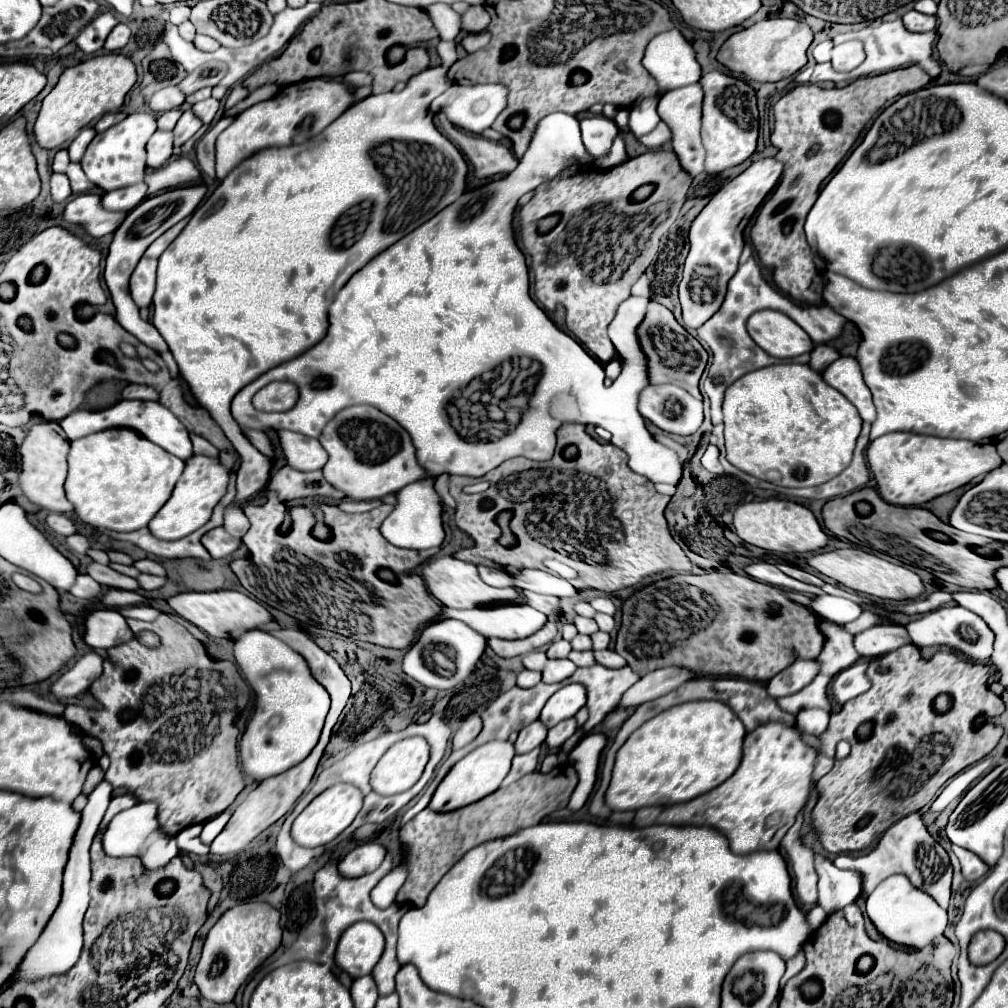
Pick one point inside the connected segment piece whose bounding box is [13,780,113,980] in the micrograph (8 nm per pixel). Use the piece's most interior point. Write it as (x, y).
(58, 948)

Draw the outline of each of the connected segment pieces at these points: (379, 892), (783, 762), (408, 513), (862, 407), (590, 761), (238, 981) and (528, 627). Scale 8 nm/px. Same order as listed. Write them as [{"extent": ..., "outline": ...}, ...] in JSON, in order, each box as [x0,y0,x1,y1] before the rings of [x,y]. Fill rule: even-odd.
[{"extent":[371,864,407,908],"outline":[[[397,864],[371,892],[371,900],[375,902],[375,906],[381,906],[381,908],[387,908],[395,902],[395,896],[399,892],[399,888],[405,884],[407,880],[407,870],[405,866]]]},{"extent":[633,722,817,854],"outline":[[[783,722],[759,724],[757,728],[753,728],[751,732],[745,734],[743,756],[741,756],[741,762],[739,762],[733,776],[729,776],[725,782],[721,782],[715,790],[709,790],[709,792],[689,800],[689,802],[679,802],[679,804],[665,808],[665,810],[659,810],[659,806],[657,808],[655,806],[639,808],[635,812],[633,826],[651,826],[651,824],[701,826],[701,822],[703,822],[705,826],[717,828],[721,834],[725,834],[729,838],[731,850],[735,854],[751,854],[751,852],[759,852],[759,850],[777,850],[783,836],[795,824],[797,814],[801,812],[801,808],[807,802],[807,796],[811,790],[811,774],[813,774],[815,758],[817,758],[817,752],[803,742],[799,728],[787,726]]]},{"extent":[231,116,683,551],"outline":[[[549,116],[549,118],[545,120],[545,132],[539,132],[539,138],[533,138],[533,140],[531,140],[531,146],[529,146],[529,150],[525,152],[525,158],[519,162],[519,166],[517,166],[507,178],[495,180],[495,182],[491,182],[491,184],[487,184],[487,186],[481,186],[481,188],[477,188],[477,190],[465,192],[457,202],[453,202],[451,206],[447,206],[445,210],[441,210],[437,216],[433,216],[431,220],[427,220],[423,226],[419,226],[417,230],[413,230],[411,234],[407,234],[407,236],[401,238],[399,242],[395,242],[393,246],[389,246],[385,252],[381,252],[379,256],[375,256],[369,264],[365,264],[359,272],[355,272],[355,276],[339,290],[339,294],[335,296],[333,304],[329,306],[329,332],[327,332],[327,336],[325,336],[319,344],[315,344],[311,350],[303,352],[301,356],[297,356],[297,358],[289,360],[289,362],[283,362],[283,364],[271,368],[269,372],[265,372],[263,376],[259,376],[259,378],[253,380],[251,384],[247,384],[243,390],[239,390],[239,394],[235,394],[235,398],[233,398],[231,412],[233,412],[233,418],[237,420],[239,426],[255,428],[255,430],[263,430],[263,428],[281,430],[281,428],[285,428],[285,430],[293,430],[293,432],[305,434],[305,436],[309,436],[309,438],[319,438],[319,434],[321,434],[321,430],[325,428],[325,424],[327,424],[337,412],[341,412],[343,408],[349,408],[349,406],[353,406],[353,404],[371,404],[371,406],[375,406],[377,410],[385,412],[387,416],[395,418],[395,420],[411,434],[411,440],[413,440],[413,444],[415,444],[415,448],[417,448],[419,464],[429,472],[429,478],[425,478],[425,480],[421,480],[421,482],[413,482],[413,484],[409,484],[409,486],[405,486],[403,490],[397,492],[397,506],[395,506],[395,510],[393,510],[393,512],[389,514],[389,517],[383,520],[381,524],[380,531],[381,534],[383,534],[383,538],[385,538],[389,544],[397,546],[397,548],[420,551],[441,547],[443,538],[445,538],[445,532],[443,532],[443,526],[441,526],[441,500],[439,500],[439,496],[435,494],[435,488],[433,488],[435,478],[437,478],[439,474],[485,476],[487,472],[491,472],[491,470],[497,468],[501,462],[505,462],[505,460],[509,460],[509,458],[513,458],[513,456],[525,456],[525,458],[529,458],[529,460],[549,460],[549,458],[553,456],[555,442],[557,442],[555,432],[557,432],[557,428],[559,428],[561,424],[567,424],[567,422],[575,422],[575,424],[593,424],[593,426],[603,426],[605,430],[609,430],[609,432],[613,434],[613,438],[615,438],[613,444],[619,446],[621,450],[625,450],[625,452],[629,454],[629,468],[631,468],[633,472],[637,472],[637,474],[649,478],[651,482],[667,482],[667,484],[677,486],[677,482],[679,482],[679,478],[681,478],[681,468],[683,468],[683,466],[681,466],[677,454],[675,454],[671,448],[667,448],[667,446],[663,446],[661,442],[657,442],[657,440],[649,434],[649,430],[643,426],[643,416],[641,416],[639,410],[637,410],[639,393],[649,384],[649,378],[647,375],[647,358],[645,354],[643,354],[643,350],[638,341],[639,336],[637,336],[637,326],[639,326],[641,320],[639,320],[637,316],[629,316],[629,314],[637,314],[637,312],[639,312],[639,314],[645,316],[649,298],[635,298],[635,296],[631,296],[631,298],[623,300],[621,306],[617,308],[617,314],[615,314],[614,319],[608,326],[608,336],[613,342],[617,353],[620,355],[623,366],[620,373],[620,382],[615,381],[611,386],[606,387],[603,386],[601,364],[599,364],[593,356],[589,356],[589,354],[581,348],[581,344],[579,344],[577,340],[573,340],[569,334],[561,332],[561,330],[545,316],[545,312],[533,302],[533,298],[529,296],[529,270],[527,270],[527,264],[525,264],[525,256],[521,254],[521,250],[519,250],[517,244],[515,244],[513,226],[511,226],[511,222],[513,222],[513,210],[515,210],[515,206],[517,206],[517,200],[519,200],[523,194],[535,190],[539,184],[543,184],[543,182],[555,178],[561,170],[569,168],[571,164],[589,164],[589,162],[591,162],[591,160],[587,158],[587,150],[585,150],[583,142],[581,142],[579,120],[571,122],[571,126],[567,126],[567,130],[563,130],[563,128],[559,130],[559,122],[557,122],[557,128],[553,128],[553,120],[551,120],[551,118],[553,118],[553,116]],[[525,354],[527,354],[529,358],[539,360],[541,366],[543,366],[543,370],[541,370],[541,378],[539,378],[539,382],[537,382],[537,386],[535,386],[535,392],[531,394],[531,406],[529,406],[527,414],[523,414],[519,426],[511,432],[511,430],[503,430],[503,424],[501,424],[501,422],[493,422],[493,420],[489,418],[487,410],[485,410],[487,404],[493,400],[493,390],[491,390],[493,376],[491,376],[491,372],[493,372],[499,364],[505,364],[505,362],[509,362],[509,360],[519,362],[521,356],[525,356]],[[273,380],[291,380],[293,384],[299,386],[299,394],[301,394],[301,396],[299,396],[299,402],[295,404],[295,408],[291,408],[291,410],[287,410],[287,412],[273,412],[273,414],[269,414],[269,412],[259,412],[259,410],[253,408],[253,404],[251,404],[253,394],[255,394],[257,390],[261,390],[263,386],[267,386],[269,382],[273,382]],[[617,399],[620,399],[620,406],[615,406],[617,404],[614,404]]]},{"extent":[823,356,875,422],"outline":[[[851,356],[837,358],[827,370],[823,372],[823,380],[839,390],[859,412],[859,416],[865,422],[875,420],[875,406],[871,400],[871,392],[867,384],[863,382],[863,374],[859,368],[859,362]]]},{"extent":[569,734,607,810],"outline":[[[587,734],[587,738],[583,738],[571,752],[569,752],[569,764],[573,764],[573,768],[577,770],[577,786],[571,792],[569,810],[579,810],[585,806],[585,802],[589,800],[595,780],[597,780],[597,766],[599,766],[599,756],[601,750],[605,748],[607,738],[603,734]]]},{"extent":[195,902,279,1004],"outline":[[[249,902],[249,910],[243,906],[229,908],[209,930],[201,960],[195,970],[195,984],[199,986],[201,996],[217,1004],[233,1002],[235,992],[247,980],[247,976],[257,970],[279,946],[279,910],[267,902]]]},{"extent":[441,604,547,640],"outline":[[[497,604],[481,606],[473,610],[453,610],[443,606],[441,618],[453,618],[465,622],[469,628],[489,638],[519,640],[535,634],[547,622],[547,616],[529,604]]]}]

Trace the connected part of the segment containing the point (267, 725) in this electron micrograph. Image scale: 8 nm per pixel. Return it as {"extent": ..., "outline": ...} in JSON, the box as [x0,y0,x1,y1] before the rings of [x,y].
{"extent":[233,630,329,782],"outline":[[[251,630],[243,634],[235,640],[233,654],[255,692],[255,710],[241,736],[239,756],[245,774],[261,782],[293,768],[311,754],[329,712],[329,694],[315,682],[307,660],[269,632]]]}

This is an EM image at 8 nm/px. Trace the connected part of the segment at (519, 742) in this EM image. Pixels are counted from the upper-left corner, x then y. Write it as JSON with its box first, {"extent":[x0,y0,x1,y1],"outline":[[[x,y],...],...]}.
{"extent":[515,720,547,754],"outline":[[[539,720],[533,722],[531,726],[525,726],[515,740],[515,752],[517,754],[531,752],[533,748],[537,748],[545,742],[545,736],[547,736],[547,728]]]}

